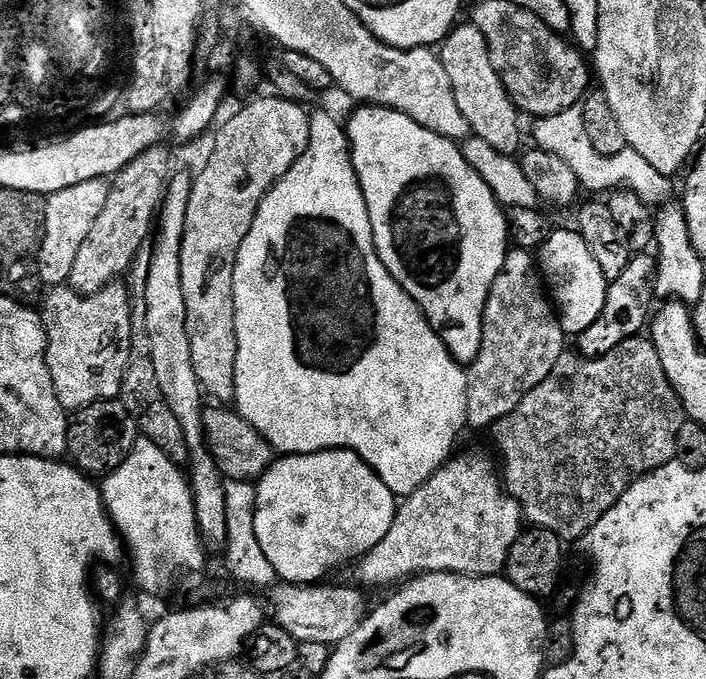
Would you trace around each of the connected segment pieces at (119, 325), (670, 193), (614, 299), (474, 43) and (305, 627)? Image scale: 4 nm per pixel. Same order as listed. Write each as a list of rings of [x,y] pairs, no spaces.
[[[113,282],[106,285],[102,290],[98,290],[89,296],[82,296],[75,292],[70,286],[56,286],[51,289],[52,292],[44,300],[42,307],[42,319],[44,321],[44,330],[48,333],[48,353],[46,362],[50,366],[50,378],[54,378],[54,386],[58,394],[58,402],[62,402],[65,410],[79,410],[97,404],[99,400],[114,400],[119,397],[120,387],[124,381],[124,375],[128,369],[128,363],[132,357],[132,298],[128,294],[127,287],[123,283]]]
[[[579,107],[562,110],[562,114],[539,117],[535,124],[536,129],[532,132],[533,138],[536,139],[533,140],[535,147],[546,150],[550,154],[558,154],[558,158],[562,158],[562,162],[566,162],[566,166],[574,170],[585,193],[608,194],[613,190],[627,189],[638,194],[638,198],[642,198],[642,202],[649,206],[659,206],[671,201],[677,195],[677,185],[676,188],[672,185],[673,177],[658,174],[658,170],[654,170],[654,166],[650,166],[650,162],[642,158],[642,154],[632,152],[614,157],[603,157],[602,154],[598,154],[598,151],[594,150],[593,143],[590,142],[589,135],[586,134],[583,114]]]
[[[636,254],[629,259],[626,270],[622,270],[622,274],[618,274],[618,278],[609,283],[606,306],[602,306],[602,314],[598,314],[598,319],[587,330],[582,330],[582,334],[578,338],[580,355],[593,357],[610,354],[610,350],[614,350],[614,346],[622,346],[622,342],[626,342],[632,336],[641,335],[645,331],[646,325],[650,320],[648,307],[651,306],[652,300],[654,301],[654,277],[656,271],[657,257],[655,255]]]
[[[471,22],[462,24],[453,27],[438,48],[446,78],[450,78],[450,86],[454,90],[454,102],[458,102],[458,110],[462,110],[462,118],[466,118],[471,135],[482,138],[482,142],[494,146],[494,150],[502,154],[516,156],[521,151],[521,113],[510,98],[502,78],[498,78],[498,70],[494,70],[482,30],[475,28]]]
[[[321,582],[319,584],[286,584],[277,583],[271,589],[272,608],[270,604],[270,612],[274,615],[275,623],[279,624],[282,630],[286,630],[301,645],[307,644],[328,644],[327,646],[335,646],[340,644],[346,638],[350,638],[350,634],[354,634],[354,630],[358,630],[358,626],[363,622],[365,616],[370,611],[370,604],[364,601],[364,596],[359,592],[361,589],[343,588],[340,584],[328,584],[329,582]]]

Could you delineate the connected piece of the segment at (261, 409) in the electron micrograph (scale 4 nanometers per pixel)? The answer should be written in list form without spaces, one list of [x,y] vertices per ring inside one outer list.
[[[312,112],[310,116],[310,142],[308,148],[298,158],[298,162],[294,162],[294,166],[290,166],[287,174],[272,187],[264,200],[258,206],[258,214],[254,218],[254,222],[250,226],[250,234],[246,234],[246,238],[242,242],[242,246],[238,250],[238,258],[234,266],[234,314],[236,315],[236,333],[238,334],[238,362],[234,370],[234,386],[236,387],[236,395],[234,397],[235,411],[240,413],[242,418],[246,418],[246,422],[250,422],[250,426],[254,426],[258,430],[258,434],[262,434],[262,438],[266,438],[266,442],[271,444],[273,449],[280,454],[310,454],[311,452],[325,452],[328,448],[349,448],[352,452],[360,455],[372,469],[382,478],[382,482],[386,482],[386,486],[397,496],[403,498],[414,494],[414,490],[418,490],[435,472],[441,468],[445,462],[453,455],[452,447],[456,444],[456,439],[460,436],[460,431],[465,431],[468,423],[468,407],[466,406],[466,394],[468,393],[468,373],[465,365],[459,364],[450,354],[450,350],[446,350],[446,346],[442,342],[442,338],[432,329],[430,322],[425,318],[424,311],[414,302],[414,298],[410,298],[410,294],[406,294],[406,290],[402,290],[400,283],[393,278],[390,270],[386,270],[386,266],[378,258],[378,250],[374,246],[374,234],[370,226],[370,214],[366,210],[366,198],[362,194],[362,186],[358,182],[358,174],[354,170],[354,162],[352,161],[352,149],[348,142],[348,134],[343,123],[340,124],[328,112]]]

